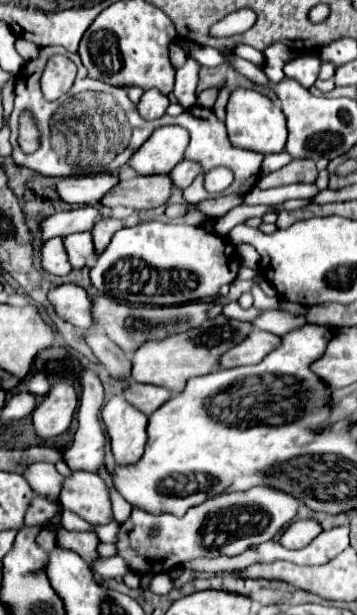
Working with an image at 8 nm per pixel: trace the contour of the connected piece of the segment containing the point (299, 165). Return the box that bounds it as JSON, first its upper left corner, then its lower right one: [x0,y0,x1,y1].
[257,160,317,188]

